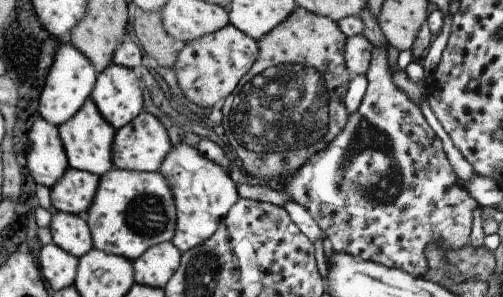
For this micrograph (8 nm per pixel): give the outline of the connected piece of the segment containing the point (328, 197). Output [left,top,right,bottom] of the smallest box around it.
[281,41,478,277]

